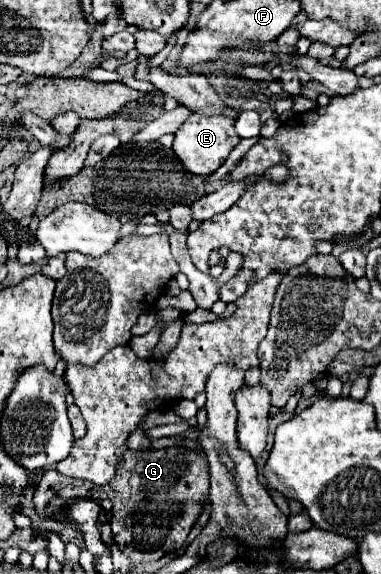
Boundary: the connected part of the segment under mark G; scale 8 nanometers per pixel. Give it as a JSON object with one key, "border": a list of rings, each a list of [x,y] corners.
{"border":[[[181,445],[165,449],[147,449],[137,453],[127,453],[127,461],[119,465],[115,481],[111,485],[95,485],[83,479],[63,477],[59,471],[49,469],[43,473],[41,483],[35,489],[35,507],[47,517],[61,511],[71,499],[91,497],[95,501],[111,499],[111,529],[113,539],[121,549],[135,545],[143,551],[171,553],[179,551],[197,521],[203,503],[209,495],[209,469],[207,457],[201,449],[185,449]]]}

